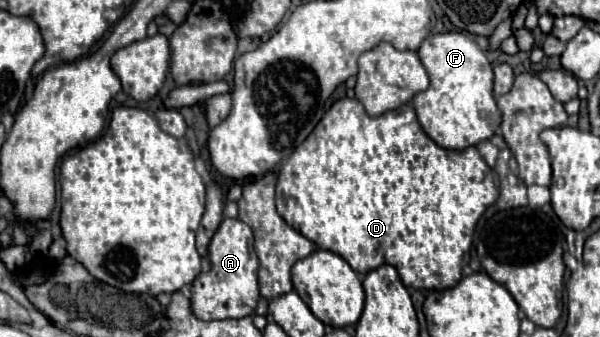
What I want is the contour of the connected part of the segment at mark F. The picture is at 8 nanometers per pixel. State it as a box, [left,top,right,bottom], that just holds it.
[413,32,501,150]

